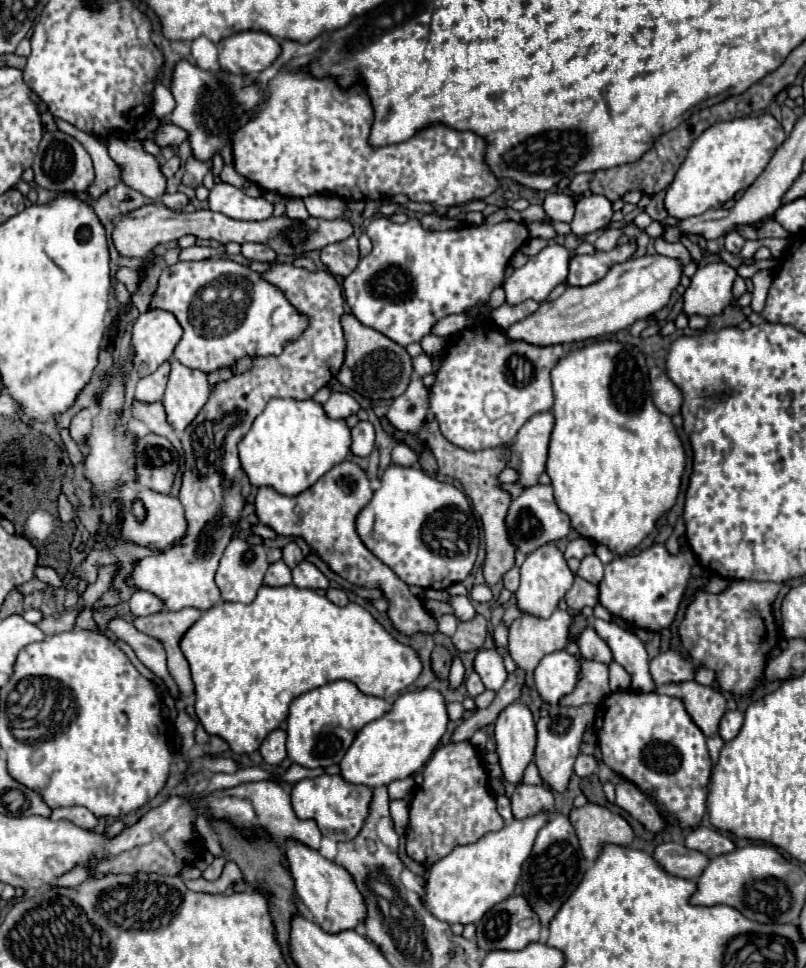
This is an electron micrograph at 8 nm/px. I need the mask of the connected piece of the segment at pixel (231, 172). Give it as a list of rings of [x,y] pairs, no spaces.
[[[228,164],[228,166],[222,168],[222,172],[220,172],[220,180],[222,180],[222,182],[228,182],[230,186],[236,186],[236,188],[244,188],[244,182],[246,182],[246,180],[234,170],[232,164]]]

